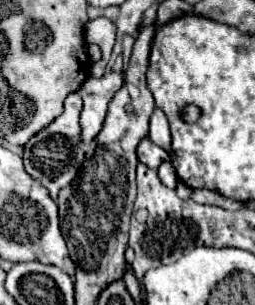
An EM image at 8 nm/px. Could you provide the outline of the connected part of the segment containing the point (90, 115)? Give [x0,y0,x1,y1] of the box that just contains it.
[81,72,123,142]

